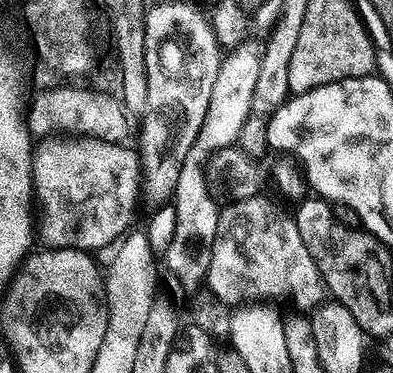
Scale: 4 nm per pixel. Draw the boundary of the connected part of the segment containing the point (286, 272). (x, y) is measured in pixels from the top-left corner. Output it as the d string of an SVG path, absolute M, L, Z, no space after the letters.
M258 195L251 199L231 201L220 210L207 276L207 286L209 285L210 291L213 292L210 294L230 307L245 307L250 303L270 303L269 301L281 301L284 297L290 297L299 308L312 310L322 304L327 293L315 267L315 259L311 259L311 251L307 251L303 238L299 235L296 216L265 196Z

